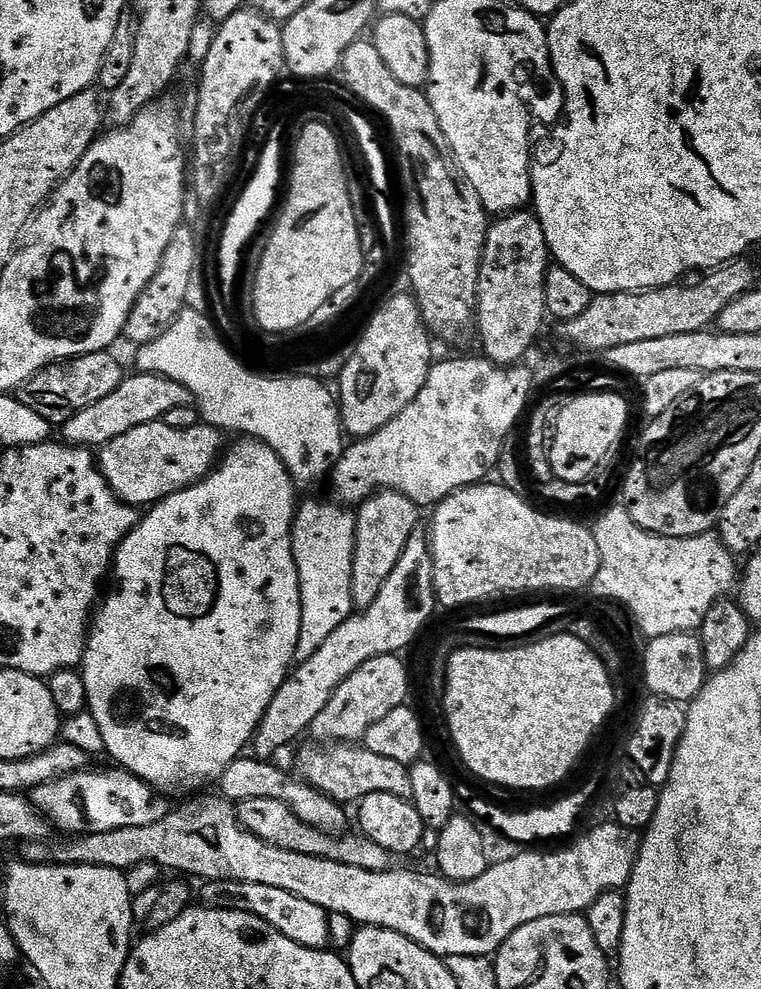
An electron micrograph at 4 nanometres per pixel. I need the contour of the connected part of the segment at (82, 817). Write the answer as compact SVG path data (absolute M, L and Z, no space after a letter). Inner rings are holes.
M112 766L109 772L71 772L60 780L33 788L30 793L33 808L48 821L53 829L61 828L68 834L113 832L130 826L150 826L170 810L169 797L159 793L133 772Z

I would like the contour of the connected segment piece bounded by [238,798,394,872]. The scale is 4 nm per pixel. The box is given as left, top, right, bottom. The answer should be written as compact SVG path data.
M266 798L245 800L239 805L238 819L248 831L253 832L255 836L261 836L266 843L278 846L282 850L294 850L294 854L324 856L327 860L342 862L346 866L358 866L362 870L371 872L387 872L393 867L392 853L382 850L382 846L378 846L378 842L368 840L362 834L328 836L322 830L302 822L302 818L298 818L294 814L294 810L290 810L277 800L267 800Z

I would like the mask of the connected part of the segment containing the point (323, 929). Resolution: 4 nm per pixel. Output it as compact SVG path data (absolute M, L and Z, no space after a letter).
M210 880L207 881L203 885L204 889L201 890L199 889L198 892L198 900L201 905L205 908L222 908L225 910L231 910L233 912L249 912L252 917L254 917L257 921L260 920L264 924L269 924L267 927L271 929L271 931L274 932L280 932L283 934L286 938L290 938L294 942L298 942L302 946L306 946L307 948L318 948L321 950L327 949L329 947L330 941L329 941L329 930L328 930L328 922L329 922L329 913L323 912L321 908L318 906L314 906L314 902L306 902L306 898L298 898L294 894L286 894L286 890L278 890L275 888L275 886L262 886L258 882L234 882L233 880Z

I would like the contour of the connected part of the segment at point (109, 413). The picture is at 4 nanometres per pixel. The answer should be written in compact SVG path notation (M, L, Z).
M132 374L120 383L118 390L114 390L112 394L106 394L106 398L94 402L92 406L86 406L85 409L76 412L70 419L64 421L63 439L73 446L83 446L92 450L96 448L92 440L105 440L109 444L108 436L116 439L118 438L116 432L126 434L124 428L134 430L132 424L138 427L143 424L157 423L152 416L155 416L158 422L163 421L171 412L176 412L187 404L191 405L193 400L194 392L179 379L156 374L152 380L138 380Z

